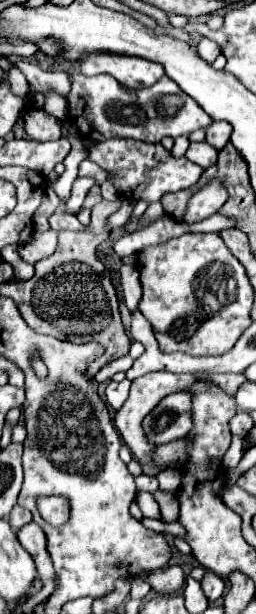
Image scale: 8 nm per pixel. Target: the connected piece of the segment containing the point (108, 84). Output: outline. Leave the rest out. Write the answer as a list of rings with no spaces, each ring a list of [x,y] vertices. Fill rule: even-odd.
[[[74,72],[72,90],[68,94],[68,114],[72,122],[78,126],[80,136],[86,136],[86,130],[90,130],[94,140],[132,138],[140,142],[158,144],[164,136],[186,136],[198,128],[208,128],[212,124],[212,118],[168,76],[164,76],[160,82],[146,90],[128,90],[108,74],[88,78]],[[80,100],[84,100],[82,110]]]

